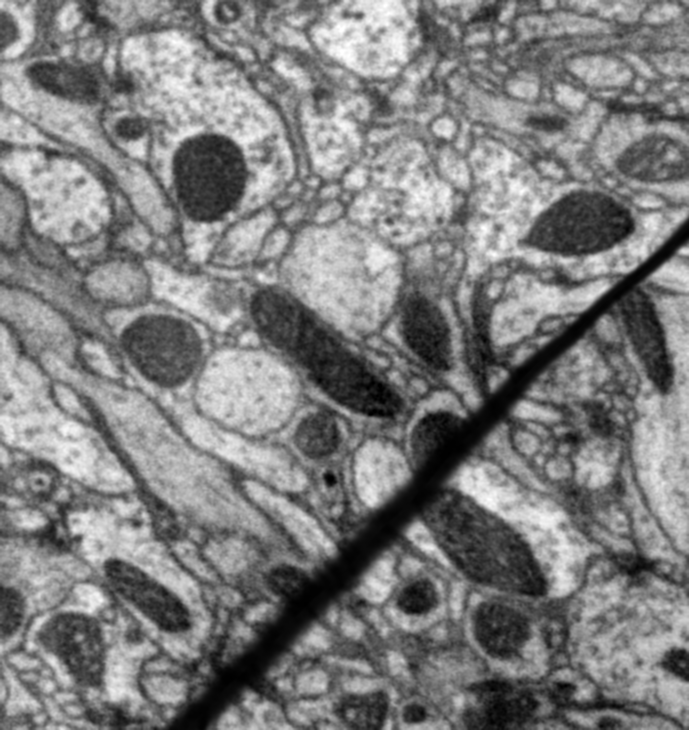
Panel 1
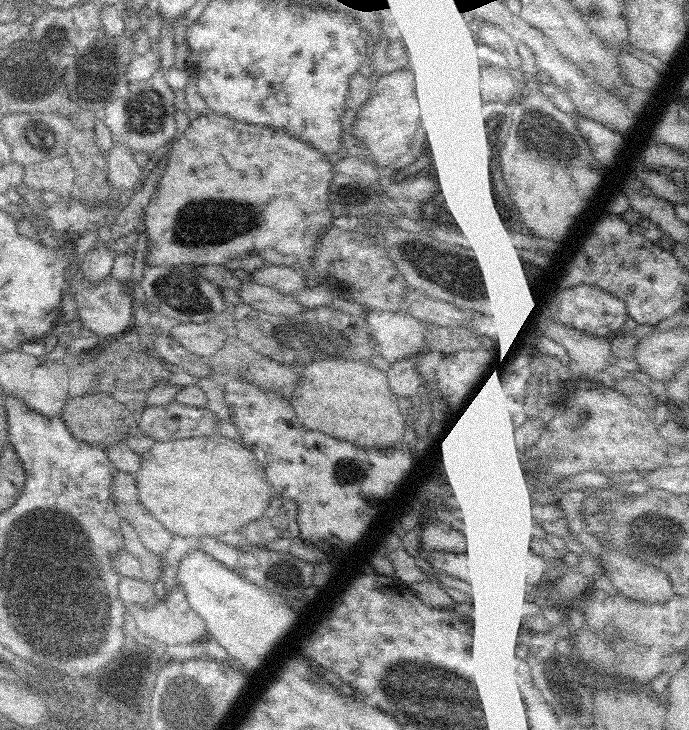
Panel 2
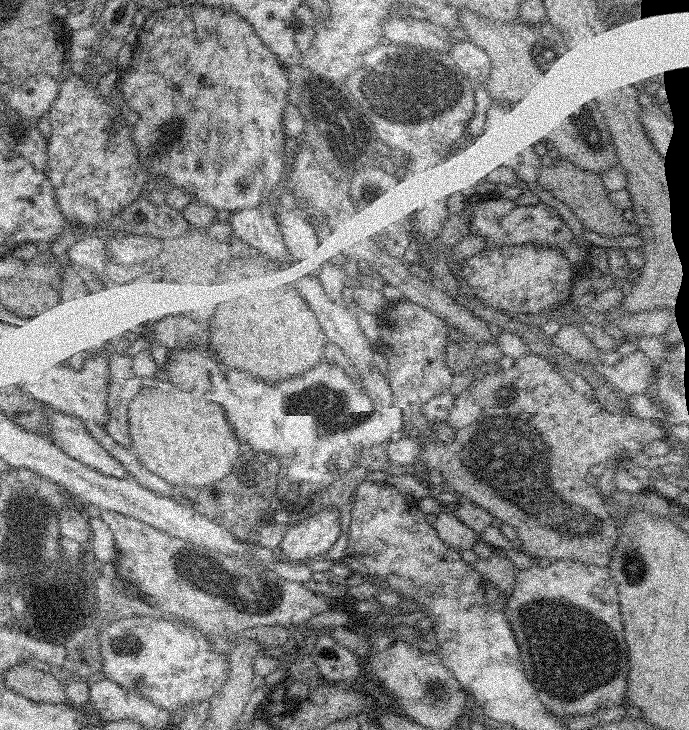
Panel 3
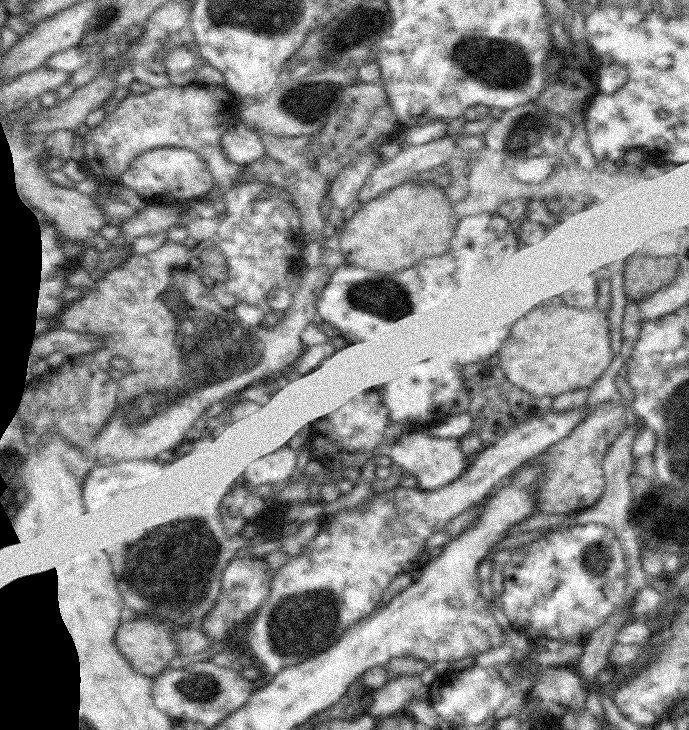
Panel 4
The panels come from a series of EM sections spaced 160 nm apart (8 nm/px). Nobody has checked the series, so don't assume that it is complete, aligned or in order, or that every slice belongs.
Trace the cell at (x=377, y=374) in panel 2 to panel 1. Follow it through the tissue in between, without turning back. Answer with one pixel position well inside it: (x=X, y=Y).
(x=346, y=275)

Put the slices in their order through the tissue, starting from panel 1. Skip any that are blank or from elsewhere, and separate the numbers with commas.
1, 3, 4, 2

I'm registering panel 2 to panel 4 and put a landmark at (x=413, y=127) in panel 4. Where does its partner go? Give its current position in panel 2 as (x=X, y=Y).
(x=320, y=284)

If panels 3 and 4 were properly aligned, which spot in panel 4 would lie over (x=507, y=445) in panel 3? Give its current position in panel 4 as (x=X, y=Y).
(x=199, y=334)

